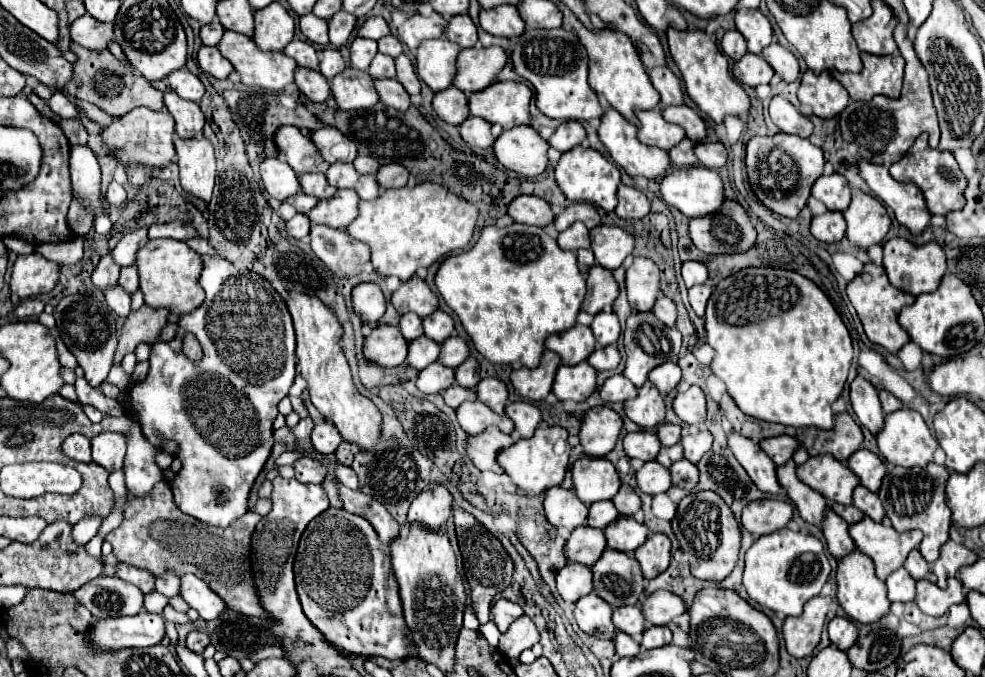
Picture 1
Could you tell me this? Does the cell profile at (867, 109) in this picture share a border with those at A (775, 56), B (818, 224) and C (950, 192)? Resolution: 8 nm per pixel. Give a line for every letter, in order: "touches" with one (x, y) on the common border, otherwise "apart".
A: apart
B: apart
C: touches (912, 145)

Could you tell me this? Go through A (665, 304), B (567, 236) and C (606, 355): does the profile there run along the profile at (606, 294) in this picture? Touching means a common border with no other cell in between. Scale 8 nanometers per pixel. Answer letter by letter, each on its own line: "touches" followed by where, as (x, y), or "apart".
A: apart
B: apart
C: apart

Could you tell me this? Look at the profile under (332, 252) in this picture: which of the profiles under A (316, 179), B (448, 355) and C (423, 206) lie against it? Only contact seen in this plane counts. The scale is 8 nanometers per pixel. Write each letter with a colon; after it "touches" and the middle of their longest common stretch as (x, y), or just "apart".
A: apart
B: apart
C: touches (356, 239)

